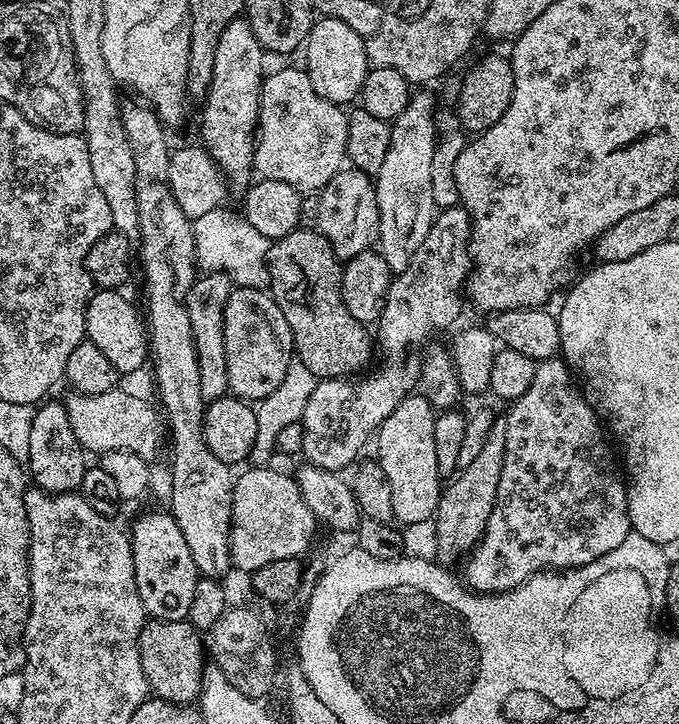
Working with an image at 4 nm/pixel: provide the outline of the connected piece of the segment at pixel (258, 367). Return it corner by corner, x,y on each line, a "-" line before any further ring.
233,287
230,298
224,307
224,337
226,338
226,374
228,392
249,402
265,400
286,378
286,366
294,359
292,331
282,314
282,310
267,291
259,288

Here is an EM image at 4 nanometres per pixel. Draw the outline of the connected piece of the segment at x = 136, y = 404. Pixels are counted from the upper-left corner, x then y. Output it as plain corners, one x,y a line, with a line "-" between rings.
119,390
93,396
72,394
69,397
69,400
63,401
63,406
68,411
70,426
74,426
78,442
89,453
103,454
126,448
129,452
137,452
143,460
155,461
156,447
160,444
160,435
163,432
165,435
166,428
157,409
152,409
149,401
130,398
130,394
122,394

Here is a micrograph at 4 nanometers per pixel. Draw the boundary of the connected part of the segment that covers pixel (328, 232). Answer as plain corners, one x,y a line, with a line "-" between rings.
351,166
341,168
327,186
319,189
316,219
318,230
332,243
337,260
347,262
371,249
380,238
378,198
373,177

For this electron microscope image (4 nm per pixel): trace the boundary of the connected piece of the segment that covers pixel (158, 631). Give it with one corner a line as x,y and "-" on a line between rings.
149,619
145,623
138,638
138,658
153,697
185,706
199,697
206,667
206,644
200,636
201,633
189,619

